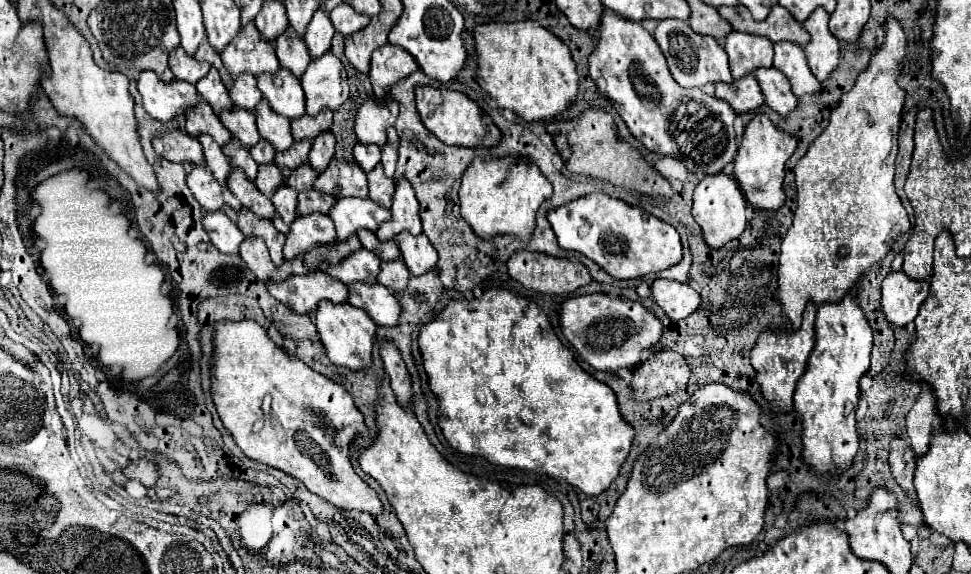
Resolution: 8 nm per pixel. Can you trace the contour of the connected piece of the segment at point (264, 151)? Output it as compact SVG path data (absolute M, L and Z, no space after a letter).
M259 141L255 147L253 147L253 151L251 151L251 157L259 163L259 165L265 165L265 163L273 163L273 159L275 159L275 151L273 151L273 145L271 143L267 143L267 141Z

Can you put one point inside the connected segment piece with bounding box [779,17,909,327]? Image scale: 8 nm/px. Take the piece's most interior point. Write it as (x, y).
(846, 198)

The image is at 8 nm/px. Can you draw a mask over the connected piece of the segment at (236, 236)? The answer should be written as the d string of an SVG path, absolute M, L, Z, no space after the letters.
M223 211L205 213L203 215L203 227L207 229L211 243L217 247L217 251L227 253L227 255L239 253L239 247L241 247L245 237Z

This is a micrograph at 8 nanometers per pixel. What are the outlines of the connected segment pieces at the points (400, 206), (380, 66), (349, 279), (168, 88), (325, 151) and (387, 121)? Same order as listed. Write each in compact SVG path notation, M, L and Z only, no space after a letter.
M405 179L397 181L391 215L393 215L391 221L383 223L383 227L379 227L377 231L379 239L383 241L395 239L401 231L409 231L411 235L419 235L423 231L419 219L419 201L415 197L413 187Z
M385 45L381 49L377 49L373 53L371 59L371 71L369 71L369 79L373 85L373 93L377 99L383 99L391 85L405 79L405 75L411 75L413 71L417 71L417 63L415 59L399 47L393 45Z
M359 249L357 253L353 253L351 257L347 257L335 267L325 265L325 273L345 285L351 285L351 283L373 285L377 283L379 269L381 269L381 259L377 259L377 255L373 255L367 249Z
M141 71L137 89L143 97L145 111L161 123L175 119L179 113L185 113L199 101L195 85L177 79L163 83L153 71Z
M323 133L323 135L319 135L313 141L313 147L311 147L311 153L309 153L309 165L317 173L321 173L331 163L333 155L335 155L335 139L333 139L333 133Z
M367 99L357 111L355 133L361 143L375 143L383 147L387 143L387 127L395 125L397 121L397 103L387 101L373 101Z

